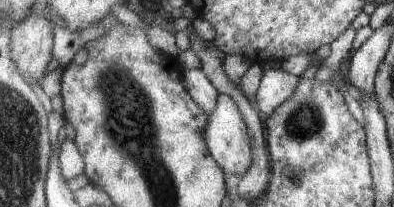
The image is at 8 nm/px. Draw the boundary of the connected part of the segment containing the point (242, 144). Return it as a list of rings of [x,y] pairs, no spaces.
[[[229,95],[219,96],[219,108],[209,115],[209,126],[207,126],[207,142],[214,157],[225,171],[235,176],[247,176],[254,167],[254,137],[251,136],[250,125],[247,118],[243,116],[239,102]]]

